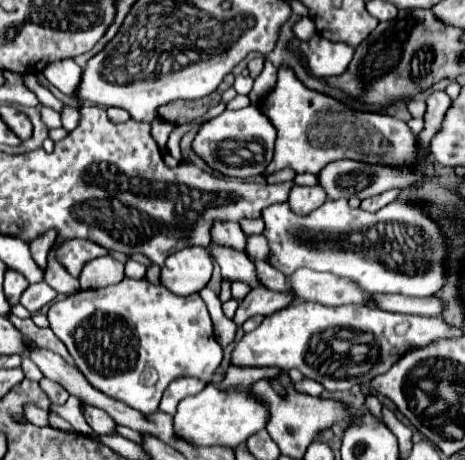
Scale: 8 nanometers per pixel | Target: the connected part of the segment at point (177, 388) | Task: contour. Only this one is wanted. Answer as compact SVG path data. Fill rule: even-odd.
M175 378L175 380L171 382L171 386L165 390L165 394L163 394L163 398L161 398L159 410L173 416L177 404L179 404L183 398L193 396L193 394L199 394L203 388L205 388L205 382L201 382L201 380L195 380L195 378Z

